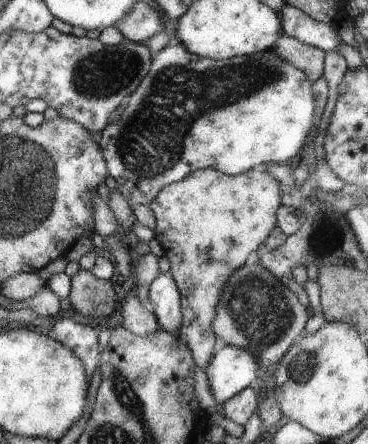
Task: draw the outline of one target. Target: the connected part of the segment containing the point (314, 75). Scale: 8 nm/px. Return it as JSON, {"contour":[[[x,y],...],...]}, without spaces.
{"contour":[[[281,34],[280,40],[269,52],[275,52],[285,62],[293,64],[297,70],[305,72],[309,80],[316,81],[323,76],[325,51],[303,44],[296,38]]]}

